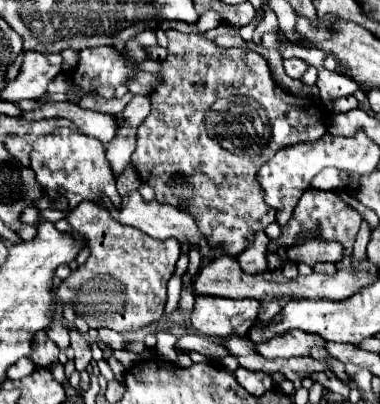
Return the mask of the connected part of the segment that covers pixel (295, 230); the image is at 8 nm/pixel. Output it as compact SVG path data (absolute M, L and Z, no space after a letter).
M306 190L296 208L292 218L288 220L286 226L282 226L282 234L276 240L268 242L268 250L270 252L278 252L280 248L294 248L294 246L302 246L306 242L340 242L344 248L352 248L358 226L360 226L362 216L352 210L346 202L340 200L340 196L336 192L324 192L324 190Z

